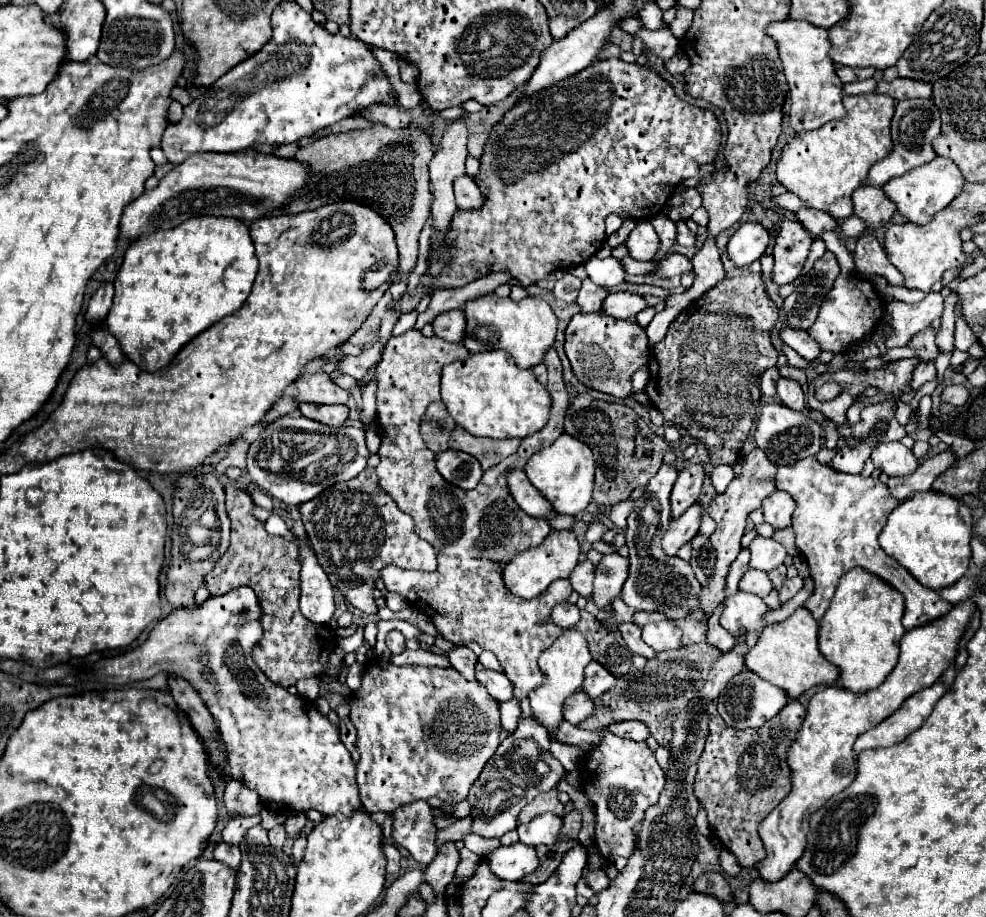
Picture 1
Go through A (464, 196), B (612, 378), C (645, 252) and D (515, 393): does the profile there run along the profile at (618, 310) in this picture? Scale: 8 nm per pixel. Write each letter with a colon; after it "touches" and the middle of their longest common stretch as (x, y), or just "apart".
A: apart
B: touches (617, 318)
C: apart
D: apart

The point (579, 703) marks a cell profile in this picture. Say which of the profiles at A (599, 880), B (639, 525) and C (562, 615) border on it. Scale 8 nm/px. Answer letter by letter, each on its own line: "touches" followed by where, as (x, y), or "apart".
A: apart
B: apart
C: apart

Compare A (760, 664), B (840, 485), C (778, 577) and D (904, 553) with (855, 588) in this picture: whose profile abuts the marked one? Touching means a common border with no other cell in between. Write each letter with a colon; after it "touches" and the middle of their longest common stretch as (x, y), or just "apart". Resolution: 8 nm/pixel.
A: touches (823, 655)
B: touches (881, 580)
C: apart
D: apart

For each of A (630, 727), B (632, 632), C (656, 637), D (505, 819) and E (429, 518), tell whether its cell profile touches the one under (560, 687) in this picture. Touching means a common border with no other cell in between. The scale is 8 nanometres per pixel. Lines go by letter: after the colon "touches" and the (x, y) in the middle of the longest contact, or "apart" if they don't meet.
A: apart
B: apart
C: apart
D: touches (539, 722)
E: touches (539, 665)

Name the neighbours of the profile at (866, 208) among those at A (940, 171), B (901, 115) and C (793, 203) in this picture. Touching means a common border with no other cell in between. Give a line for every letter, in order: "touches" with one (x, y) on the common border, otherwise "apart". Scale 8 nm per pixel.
A: touches (888, 199)
B: touches (871, 185)
C: apart

